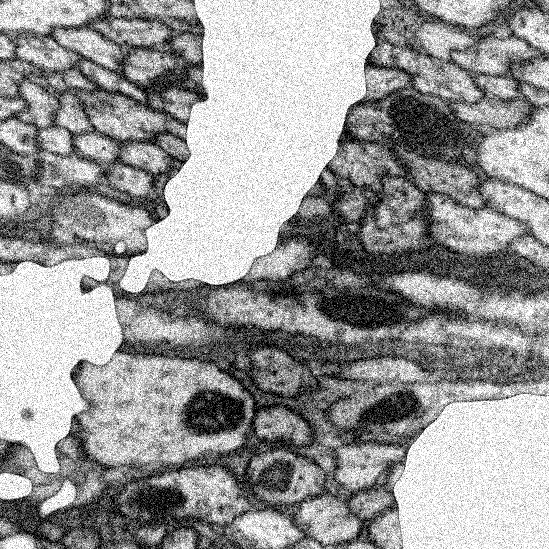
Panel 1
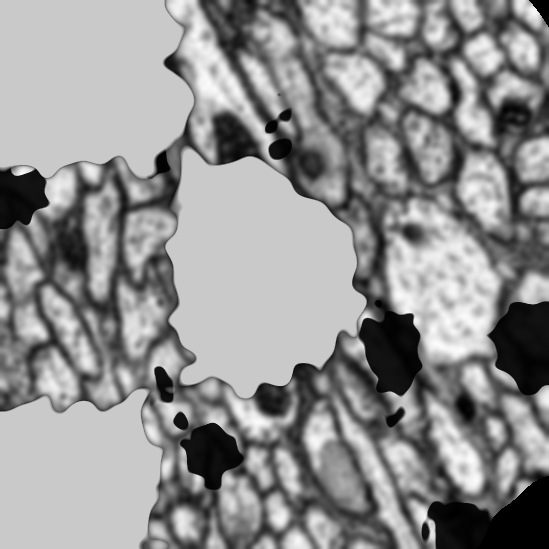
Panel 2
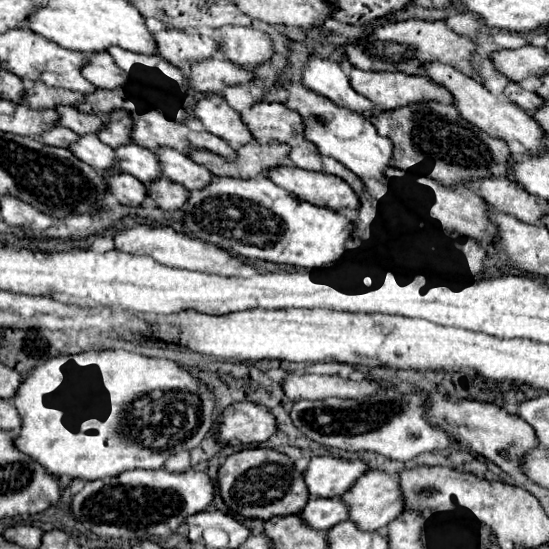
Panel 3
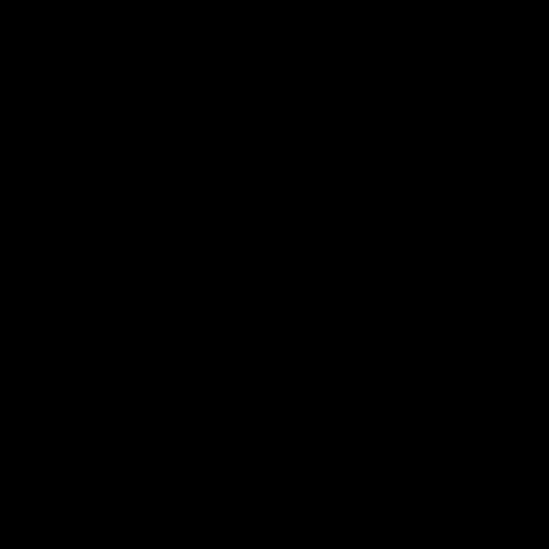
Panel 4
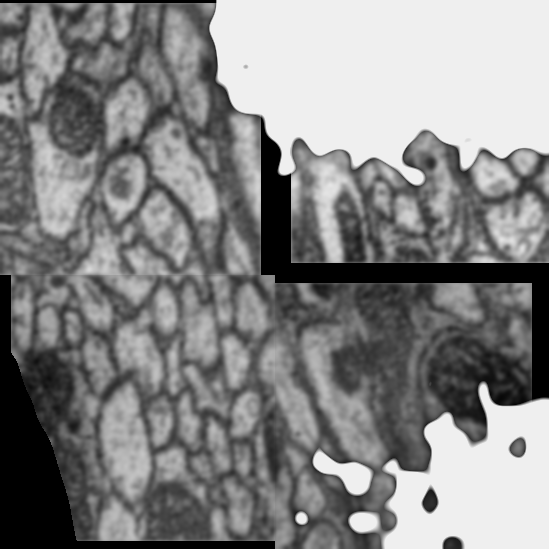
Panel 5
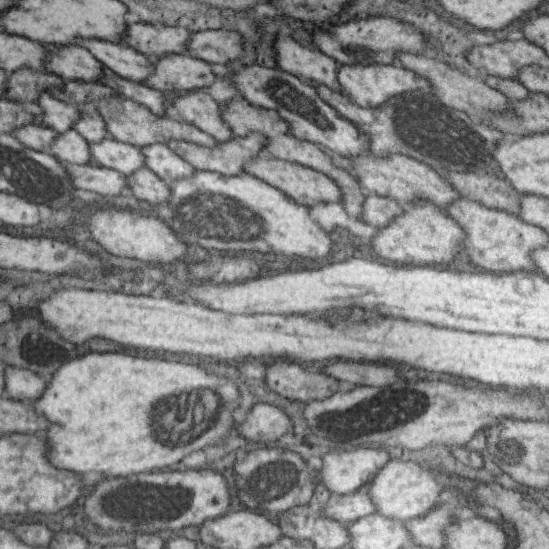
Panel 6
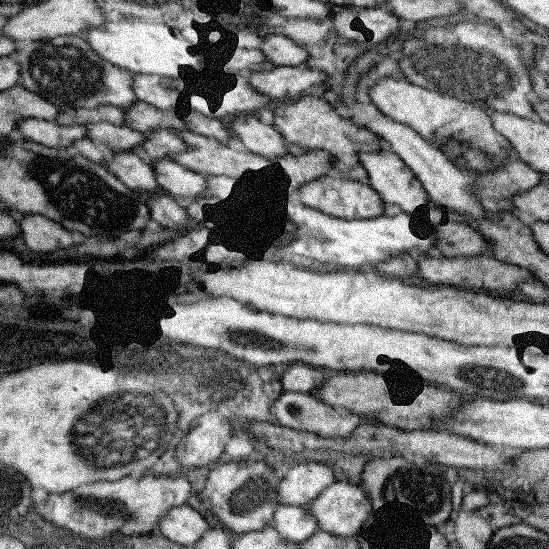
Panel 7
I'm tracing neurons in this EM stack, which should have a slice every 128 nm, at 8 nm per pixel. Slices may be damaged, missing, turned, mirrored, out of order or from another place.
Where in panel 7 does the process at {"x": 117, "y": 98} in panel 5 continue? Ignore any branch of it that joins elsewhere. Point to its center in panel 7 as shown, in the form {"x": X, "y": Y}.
{"x": 446, "y": 187}

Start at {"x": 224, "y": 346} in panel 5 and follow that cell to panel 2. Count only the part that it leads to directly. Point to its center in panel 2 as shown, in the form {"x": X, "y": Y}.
{"x": 279, "y": 512}

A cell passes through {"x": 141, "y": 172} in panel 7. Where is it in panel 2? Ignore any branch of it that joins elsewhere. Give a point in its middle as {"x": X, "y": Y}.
{"x": 301, "y": 548}

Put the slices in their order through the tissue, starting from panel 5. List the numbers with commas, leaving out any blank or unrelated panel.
5, 7, 3, 6, 1, 2

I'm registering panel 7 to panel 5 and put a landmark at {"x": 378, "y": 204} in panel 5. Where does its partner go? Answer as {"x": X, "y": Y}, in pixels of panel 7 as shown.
{"x": 296, "y": 378}

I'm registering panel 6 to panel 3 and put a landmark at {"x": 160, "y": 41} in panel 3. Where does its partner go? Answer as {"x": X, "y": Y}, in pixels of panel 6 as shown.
{"x": 158, "y": 42}

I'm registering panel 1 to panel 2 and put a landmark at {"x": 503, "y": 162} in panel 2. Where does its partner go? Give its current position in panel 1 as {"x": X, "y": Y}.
{"x": 235, "y": 526}

